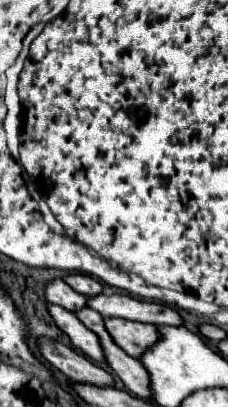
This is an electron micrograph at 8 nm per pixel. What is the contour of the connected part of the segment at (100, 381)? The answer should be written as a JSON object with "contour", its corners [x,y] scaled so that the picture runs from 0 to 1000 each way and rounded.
{"contour":[[[180,833],[171,857],[189,877],[259,912],[276,912],[320,941],[382,941],[417,951],[504,951],[504,931],[478,912],[425,902],[408,887],[390,887],[373,872],[346,872],[329,857],[232,838],[232,833]]]}

